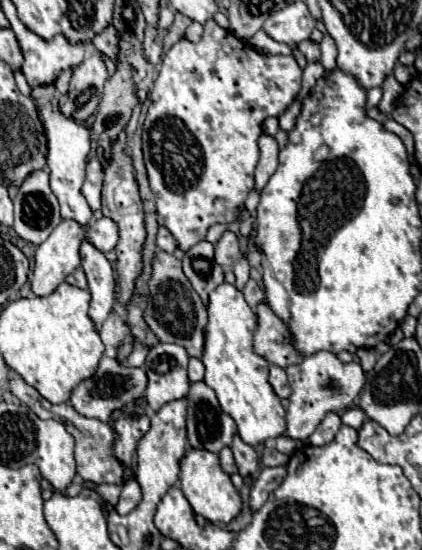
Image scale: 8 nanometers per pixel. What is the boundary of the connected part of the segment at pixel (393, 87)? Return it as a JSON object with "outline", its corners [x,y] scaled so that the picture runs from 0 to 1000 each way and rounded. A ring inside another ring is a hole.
{"outline":[[[917,138],[903,156],[908,164],[905,182],[896,196],[903,204],[924,209],[936,195],[938,184],[953,173],[955,156],[945,153],[934,138]]]}

